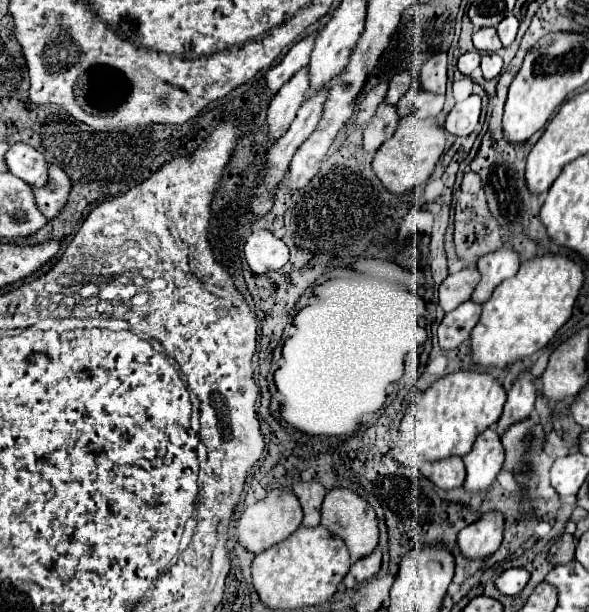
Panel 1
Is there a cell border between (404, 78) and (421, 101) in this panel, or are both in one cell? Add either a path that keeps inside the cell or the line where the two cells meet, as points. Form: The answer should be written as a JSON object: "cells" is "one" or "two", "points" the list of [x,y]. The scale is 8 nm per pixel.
{"cells":"two","points":[[396,106],[399,100],[413,85]]}

